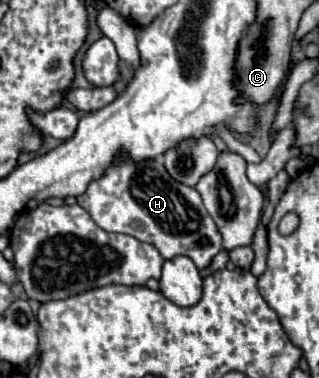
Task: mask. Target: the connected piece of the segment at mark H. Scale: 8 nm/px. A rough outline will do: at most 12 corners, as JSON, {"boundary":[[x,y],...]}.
{"boundary":[[126,153],[78,197],[104,231],[206,269],[200,193]]}

